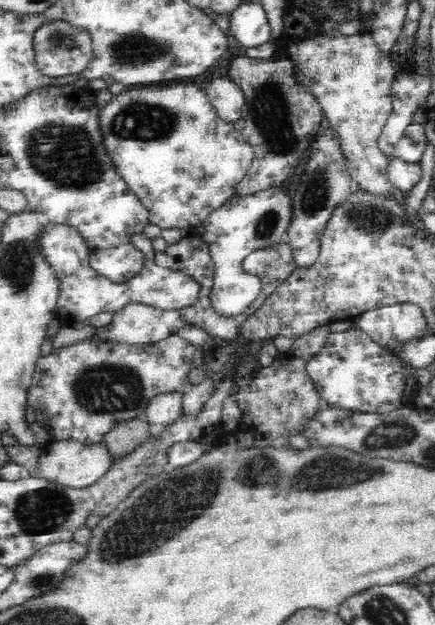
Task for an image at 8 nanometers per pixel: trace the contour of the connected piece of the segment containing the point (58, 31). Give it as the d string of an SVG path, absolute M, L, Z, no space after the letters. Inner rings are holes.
M50 21L50 23L42 25L35 33L34 50L38 69L44 75L50 77L79 74L83 69L86 69L88 62L93 56L91 35L65 21ZM64 39L71 41L71 45L62 44Z

